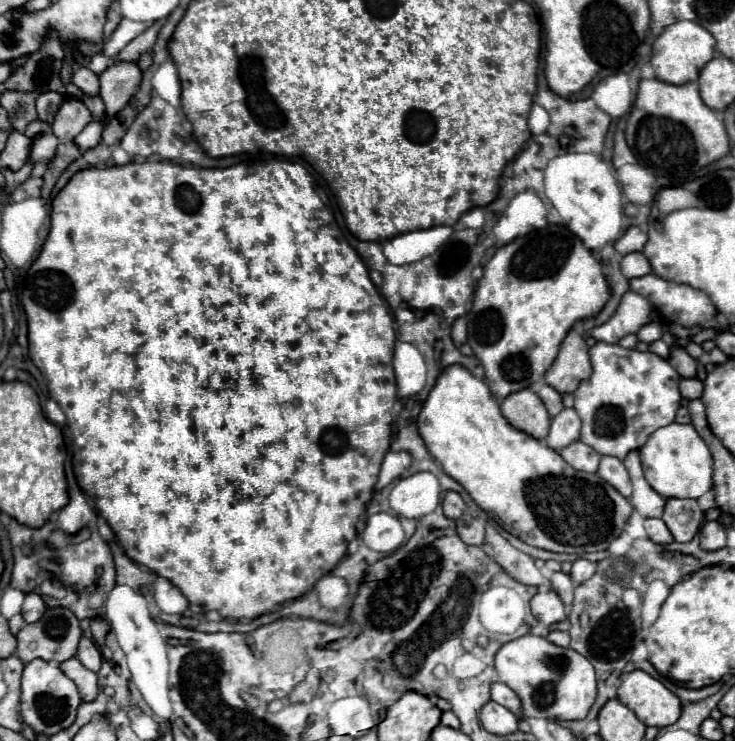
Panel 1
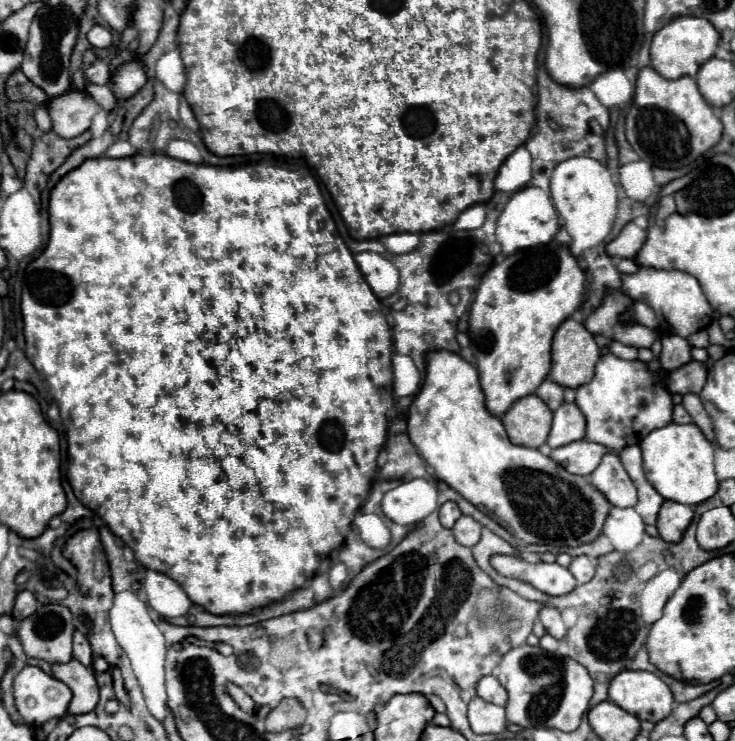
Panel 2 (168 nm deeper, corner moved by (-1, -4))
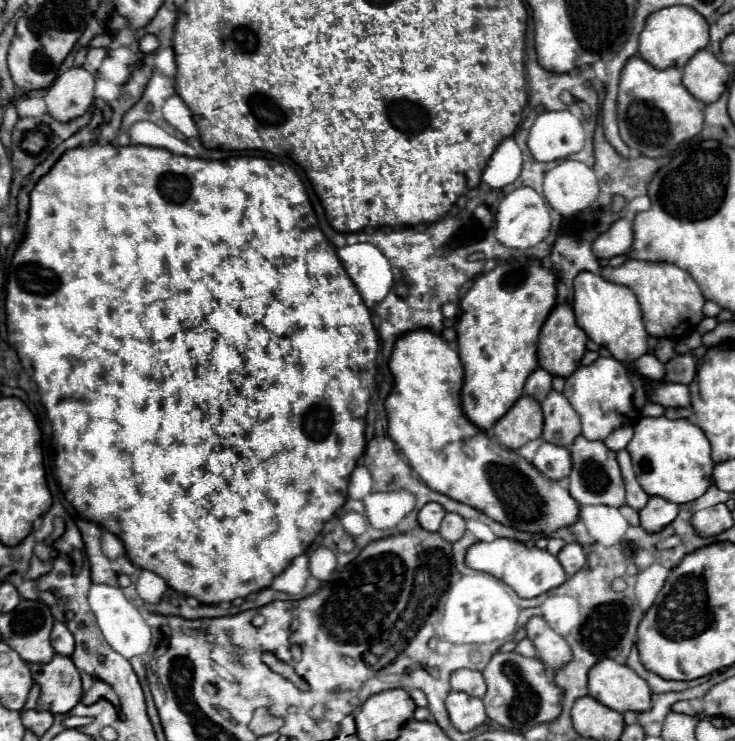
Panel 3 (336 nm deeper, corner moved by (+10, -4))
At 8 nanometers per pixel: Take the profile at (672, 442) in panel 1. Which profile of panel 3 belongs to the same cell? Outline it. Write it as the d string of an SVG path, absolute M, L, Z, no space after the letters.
M665 416L645 418L635 424L635 434L627 444L631 454L637 482L649 496L661 496L673 504L687 504L697 500L711 486L711 472L715 462L711 460L711 446L703 430L685 418L669 420Z

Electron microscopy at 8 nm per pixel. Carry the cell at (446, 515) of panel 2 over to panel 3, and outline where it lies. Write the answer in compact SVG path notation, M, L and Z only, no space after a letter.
M429 502L429 504L425 504L425 506L419 510L417 522L421 524L421 528L425 528L425 530L429 530L429 532L437 532L439 526L441 526L443 516L445 516L443 506L437 504L437 502Z

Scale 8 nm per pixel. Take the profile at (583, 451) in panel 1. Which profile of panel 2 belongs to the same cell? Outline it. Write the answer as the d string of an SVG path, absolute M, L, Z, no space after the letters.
M576 440L572 444L554 448L550 458L556 460L560 466L564 466L572 474L590 476L598 468L598 464L606 452L608 450L602 444L594 444L588 440Z

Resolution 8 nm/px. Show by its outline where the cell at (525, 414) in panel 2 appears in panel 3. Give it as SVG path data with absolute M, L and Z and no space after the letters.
M521 396L511 406L511 410L493 426L497 442L507 446L509 450L519 450L529 440L541 438L541 430L543 430L541 406L531 396Z

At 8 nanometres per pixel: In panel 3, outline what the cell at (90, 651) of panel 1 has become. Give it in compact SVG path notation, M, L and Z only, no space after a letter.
M55 622L53 626L53 632L51 632L51 644L53 644L53 650L57 654L63 654L63 656L71 656L73 654L73 634L65 628L63 622Z

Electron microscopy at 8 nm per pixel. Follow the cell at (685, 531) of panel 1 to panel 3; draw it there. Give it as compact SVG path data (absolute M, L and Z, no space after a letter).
M651 496L647 506L639 512L641 528L645 528L647 532L659 532L677 518L677 512L679 512L677 504L667 502L665 498L659 496Z

